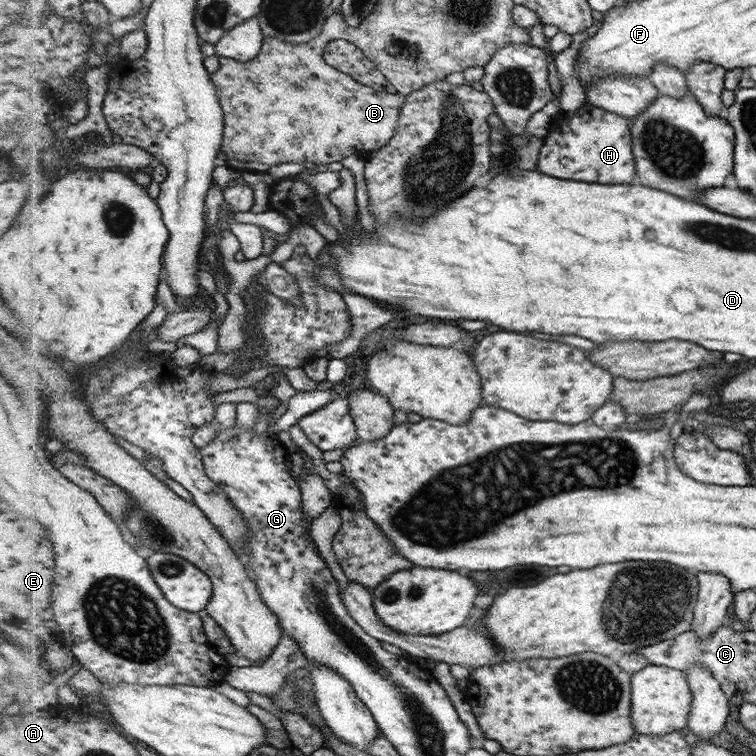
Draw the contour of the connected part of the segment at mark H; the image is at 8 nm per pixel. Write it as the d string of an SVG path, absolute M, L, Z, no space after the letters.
M584 103L574 114L564 116L563 122L554 126L544 138L539 150L538 171L564 180L600 183L607 185L630 184L637 174L630 120L614 114L592 103Z

